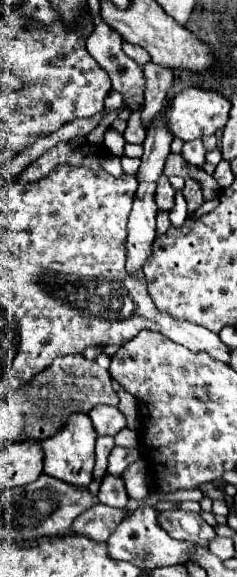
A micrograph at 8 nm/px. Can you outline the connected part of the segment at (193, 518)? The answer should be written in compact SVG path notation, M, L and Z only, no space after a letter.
M167 510L157 516L157 524L173 539L197 542L205 548L209 540L215 538L215 530L195 512Z

